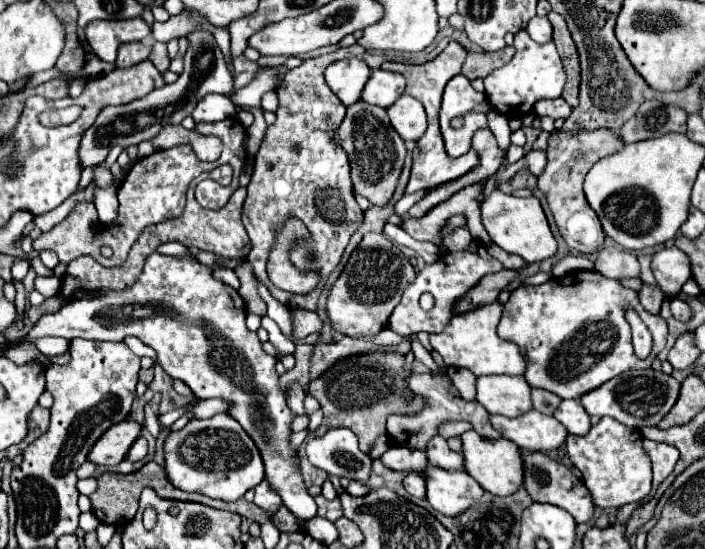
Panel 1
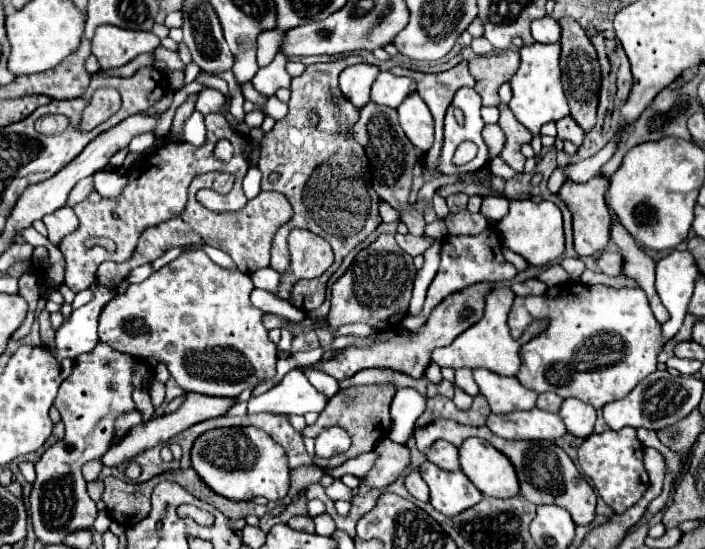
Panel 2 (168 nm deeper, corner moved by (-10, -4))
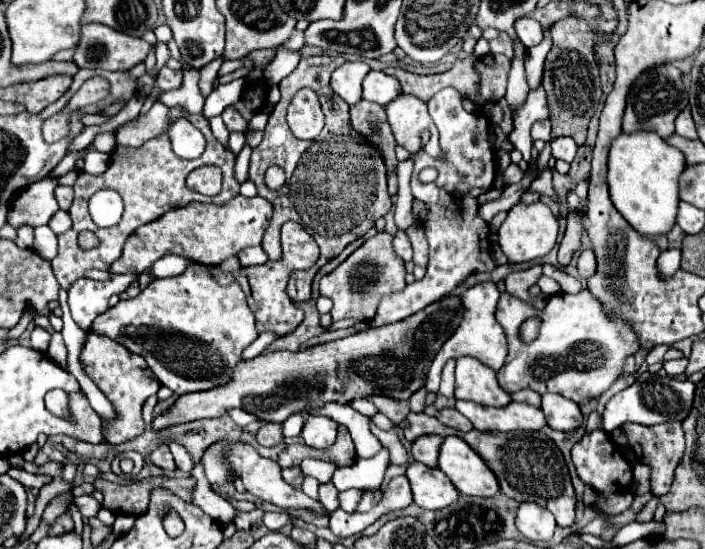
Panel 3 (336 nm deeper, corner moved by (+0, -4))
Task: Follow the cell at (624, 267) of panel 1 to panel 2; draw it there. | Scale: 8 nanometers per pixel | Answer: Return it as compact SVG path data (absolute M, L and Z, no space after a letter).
M602 252L598 258L598 268L608 276L618 276L622 272L622 256L618 252Z

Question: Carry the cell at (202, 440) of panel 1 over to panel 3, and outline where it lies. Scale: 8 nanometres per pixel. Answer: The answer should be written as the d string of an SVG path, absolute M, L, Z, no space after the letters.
M220 440L216 444L212 444L210 448L206 448L204 456L200 458L202 466L204 466L204 474L208 478L210 484L228 484L228 482L236 482L242 480L246 492L254 494L260 500L272 502L282 510L290 510L290 508L310 508L316 512L326 512L324 506L320 502L312 502L312 498L308 498L302 490L292 488L290 484L286 484L280 476L280 466L278 462L264 458L256 452L256 448L248 442L226 442Z

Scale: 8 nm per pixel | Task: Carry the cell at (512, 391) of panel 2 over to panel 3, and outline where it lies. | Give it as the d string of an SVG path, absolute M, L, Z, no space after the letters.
M468 356L456 360L456 398L496 408L512 402L510 394L500 388L496 372Z

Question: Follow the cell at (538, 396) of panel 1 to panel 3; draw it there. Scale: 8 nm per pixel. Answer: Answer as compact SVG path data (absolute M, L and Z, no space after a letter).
M532 390L514 392L514 394L512 394L512 400L524 402L524 404L530 404L530 406L536 406L536 408L540 408L540 404L542 404L542 396L540 396L538 392L532 392Z

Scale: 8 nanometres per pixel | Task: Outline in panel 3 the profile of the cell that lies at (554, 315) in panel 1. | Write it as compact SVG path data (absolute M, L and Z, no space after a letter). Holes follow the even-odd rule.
M590 290L548 296L542 310L536 310L532 304L502 292L496 308L496 320L508 338L508 358L504 368L498 372L498 382L510 394L530 388L538 394L556 392L576 404L586 404L592 398L602 396L622 376L626 358L636 354L640 348L634 326L622 316L614 314ZM532 316L542 320L540 334L534 342L524 344L518 338L518 328L526 318Z

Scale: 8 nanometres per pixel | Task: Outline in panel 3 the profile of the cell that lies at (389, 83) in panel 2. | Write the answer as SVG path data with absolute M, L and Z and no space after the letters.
M368 72L364 78L364 100L386 106L400 94L400 82L384 72Z

